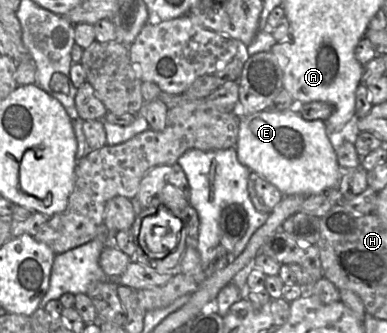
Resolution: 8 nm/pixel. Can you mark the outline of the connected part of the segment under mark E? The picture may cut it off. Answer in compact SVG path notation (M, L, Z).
M298 105L280 112L264 110L241 116L235 149L242 165L276 186L284 196L310 196L338 187L341 168L325 122L303 119Z

